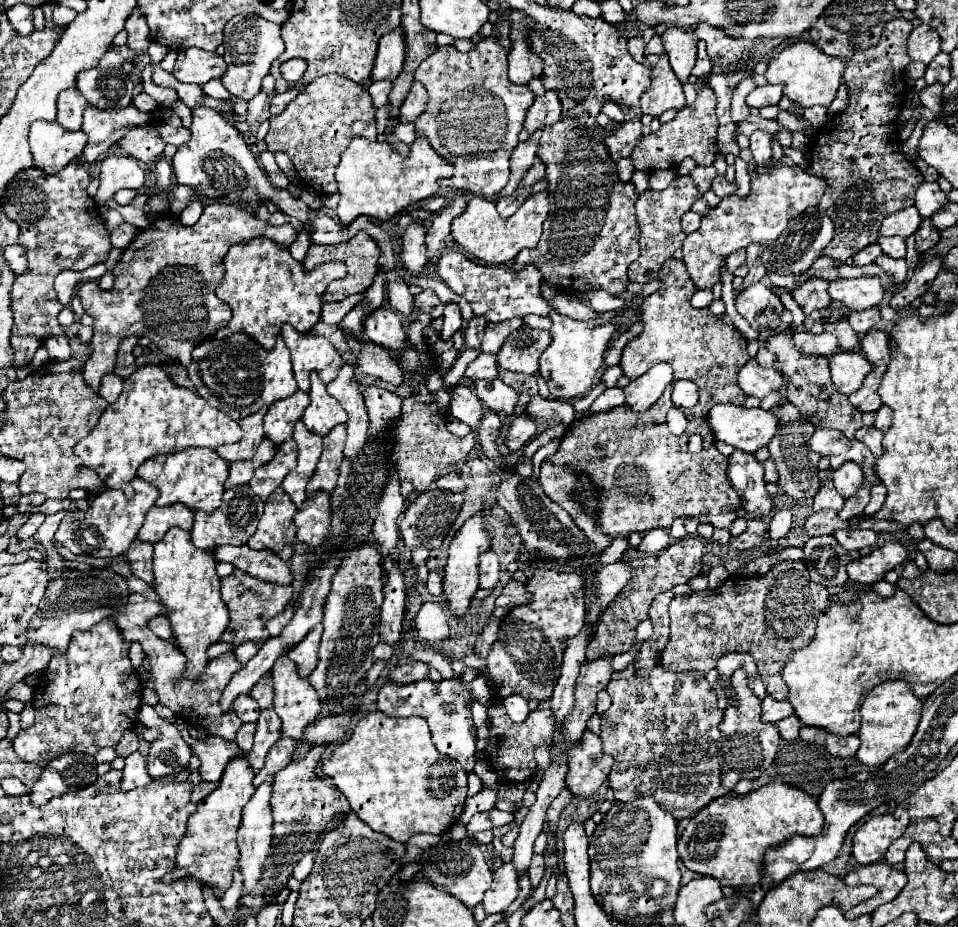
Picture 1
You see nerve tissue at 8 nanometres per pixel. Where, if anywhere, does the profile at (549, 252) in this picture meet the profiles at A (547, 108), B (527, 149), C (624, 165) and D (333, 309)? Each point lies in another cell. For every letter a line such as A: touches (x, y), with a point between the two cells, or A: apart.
A: touches (550, 125)
B: touches (538, 142)
C: touches (619, 177)
D: apart

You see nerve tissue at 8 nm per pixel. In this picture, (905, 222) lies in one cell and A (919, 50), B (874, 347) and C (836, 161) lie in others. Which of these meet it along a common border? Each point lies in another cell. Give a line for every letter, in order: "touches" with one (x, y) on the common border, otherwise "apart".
A: apart
B: apart
C: touches (891, 214)

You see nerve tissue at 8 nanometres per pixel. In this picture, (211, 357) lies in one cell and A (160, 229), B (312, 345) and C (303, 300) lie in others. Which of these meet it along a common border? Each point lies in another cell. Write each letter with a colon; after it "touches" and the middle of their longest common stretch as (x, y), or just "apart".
A: touches (194, 349)
B: touches (290, 361)
C: touches (250, 338)

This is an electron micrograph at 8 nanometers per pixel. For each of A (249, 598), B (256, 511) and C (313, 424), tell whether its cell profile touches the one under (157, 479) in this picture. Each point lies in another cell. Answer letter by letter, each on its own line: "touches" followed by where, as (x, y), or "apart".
A: apart
B: touches (215, 510)
C: apart

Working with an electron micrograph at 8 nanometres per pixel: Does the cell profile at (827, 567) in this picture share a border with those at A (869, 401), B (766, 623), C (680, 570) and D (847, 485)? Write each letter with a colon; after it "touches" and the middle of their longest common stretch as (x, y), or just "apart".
A: apart
B: touches (810, 577)
C: apart
D: apart

